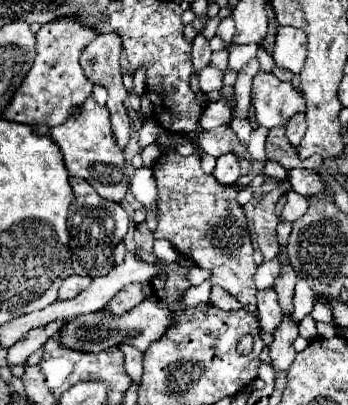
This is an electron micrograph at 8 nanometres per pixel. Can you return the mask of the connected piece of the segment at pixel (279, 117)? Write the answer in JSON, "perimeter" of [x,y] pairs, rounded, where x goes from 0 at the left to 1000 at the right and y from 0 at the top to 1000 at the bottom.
{"perimeter":[[[741,178],[724,198],[724,267],[730,267],[736,301],[776,321],[793,311],[816,311],[845,281],[879,277],[879,247],[874,232],[851,222],[833,202],[810,202],[776,178]]]}

